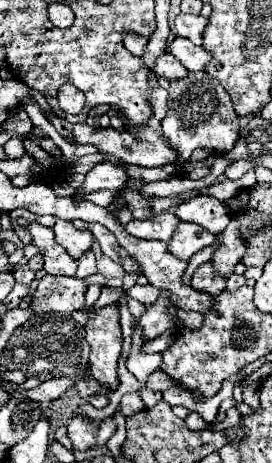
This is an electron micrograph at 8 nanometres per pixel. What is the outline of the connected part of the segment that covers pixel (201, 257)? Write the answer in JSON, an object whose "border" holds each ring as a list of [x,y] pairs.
{"border":[[[208,246],[208,248],[204,248],[204,250],[196,252],[196,254],[190,258],[190,266],[188,266],[188,270],[184,272],[184,282],[188,282],[188,284],[190,284],[190,278],[192,278],[192,274],[194,274],[194,270],[196,270],[200,264],[208,262],[208,260],[212,258],[214,250],[216,250],[214,246]]]}

